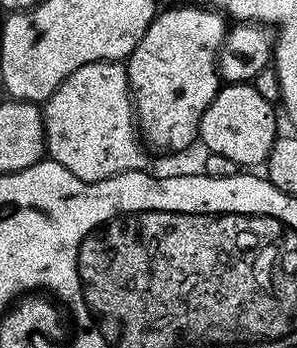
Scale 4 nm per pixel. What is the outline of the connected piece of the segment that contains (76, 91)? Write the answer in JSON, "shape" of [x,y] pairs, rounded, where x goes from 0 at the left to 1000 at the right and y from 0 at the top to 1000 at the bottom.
{"shape":[[[316,175],[286,193],[259,193],[259,204],[246,204],[246,216],[232,216],[172,264],[172,276],[138,302],[145,319],[145,374],[158,391],[152,440],[162,454],[192,468],[205,468],[205,480],[219,480],[219,491],[246,491],[246,503],[259,503],[259,514],[276,520],[350,520],[370,509],[387,509],[397,497],[448,497],[481,491],[498,483],[495,451],[481,443],[488,431],[485,408],[475,402],[471,374],[461,368],[461,339],[448,310],[441,284],[441,261],[428,230],[424,184],[397,175]]]}

